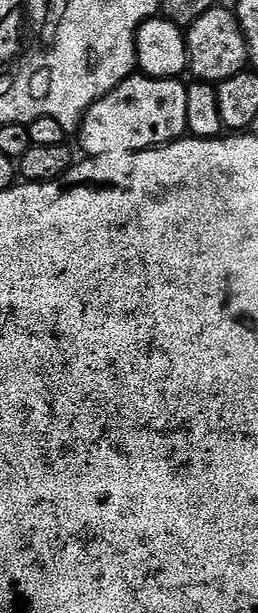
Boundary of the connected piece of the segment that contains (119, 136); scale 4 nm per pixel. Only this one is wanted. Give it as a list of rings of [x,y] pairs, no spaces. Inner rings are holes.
[[[134,73],[111,93],[96,99],[79,128],[86,156],[147,151],[182,138],[187,131],[187,86],[180,78],[153,79]]]

